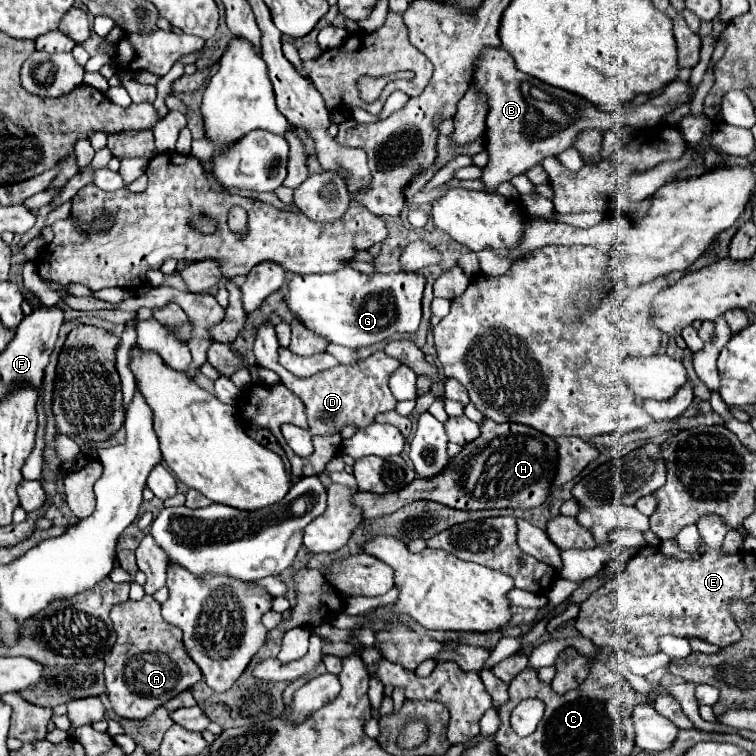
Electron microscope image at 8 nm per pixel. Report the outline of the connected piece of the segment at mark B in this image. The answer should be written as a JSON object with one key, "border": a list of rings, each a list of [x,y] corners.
{"border":[[[488,46],[480,52],[474,64],[470,86],[476,88],[476,92],[480,92],[480,96],[484,96],[484,102],[488,104],[484,142],[490,160],[482,174],[488,192],[494,192],[502,182],[512,180],[518,174],[526,174],[546,156],[558,156],[560,152],[572,148],[576,136],[586,128],[596,128],[600,132],[606,132],[618,124],[652,128],[662,116],[670,114],[692,96],[692,88],[686,82],[674,80],[662,90],[662,94],[644,104],[628,102],[616,112],[604,112],[578,94],[564,92],[542,82],[536,88],[536,84],[532,84],[532,78],[524,76],[524,72],[514,66],[510,54],[504,48],[494,46]]]}

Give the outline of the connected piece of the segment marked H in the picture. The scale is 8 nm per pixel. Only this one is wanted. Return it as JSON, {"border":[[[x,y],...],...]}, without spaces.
{"border":[[[484,418],[480,430],[482,434],[476,440],[466,444],[462,452],[450,458],[448,468],[444,468],[440,476],[432,476],[432,480],[416,478],[412,484],[392,494],[372,494],[360,490],[352,494],[352,504],[362,510],[364,518],[376,518],[396,512],[414,500],[434,500],[460,510],[536,508],[546,502],[552,492],[552,478],[556,476],[558,468],[558,464],[554,464],[558,462],[556,442],[524,424],[496,424],[488,418]]]}

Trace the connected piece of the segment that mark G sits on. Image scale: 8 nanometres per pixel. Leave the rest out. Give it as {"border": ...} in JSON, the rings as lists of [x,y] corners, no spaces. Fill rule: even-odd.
{"border":[[[340,268],[332,274],[294,276],[288,282],[286,302],[302,324],[320,336],[326,336],[330,342],[348,348],[364,348],[390,340],[396,334],[410,334],[418,330],[424,284],[426,278],[418,272],[376,272],[368,276],[352,268]]]}

